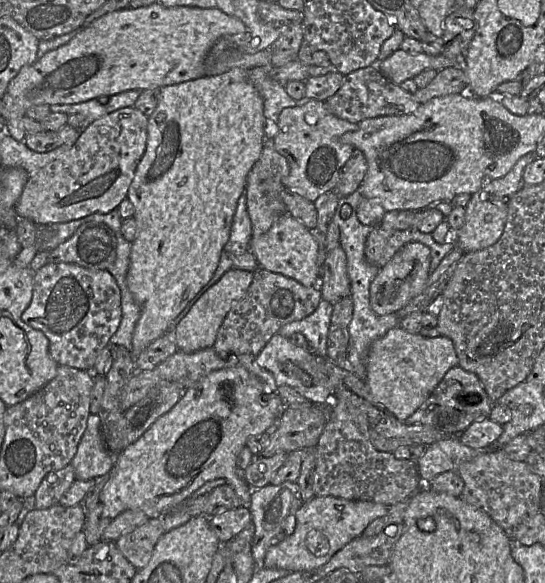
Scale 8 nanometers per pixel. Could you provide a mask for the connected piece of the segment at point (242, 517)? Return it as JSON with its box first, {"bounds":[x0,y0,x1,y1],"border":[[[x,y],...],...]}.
{"bounds":[209,506,252,544],"border":[[[241,506],[210,517],[209,523],[219,541],[224,544],[251,526],[252,516],[248,506]]]}

